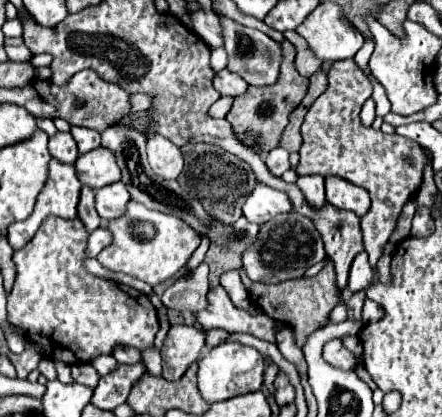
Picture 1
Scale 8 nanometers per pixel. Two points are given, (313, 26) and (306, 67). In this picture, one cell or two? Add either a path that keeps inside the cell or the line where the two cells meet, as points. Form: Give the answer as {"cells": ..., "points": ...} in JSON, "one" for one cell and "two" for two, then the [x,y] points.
{"cells":"two","points":[[295,30],[302,35],[302,38],[309,42],[314,54],[323,61]]}

